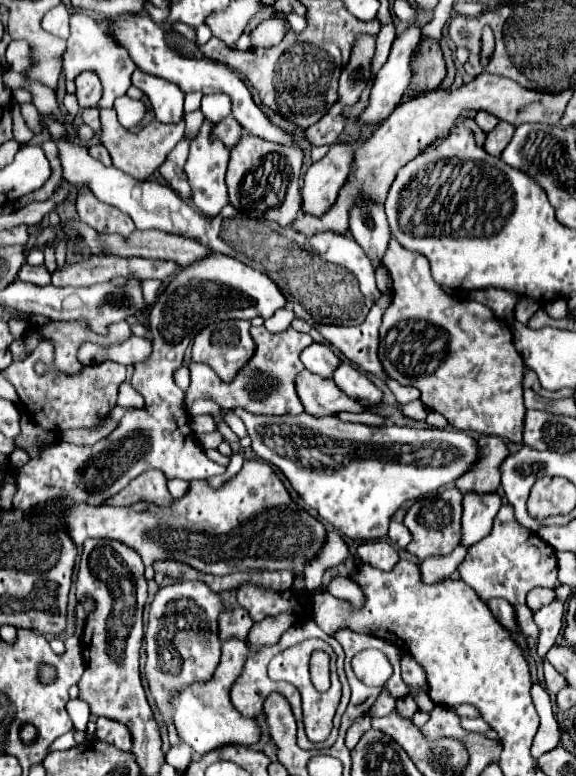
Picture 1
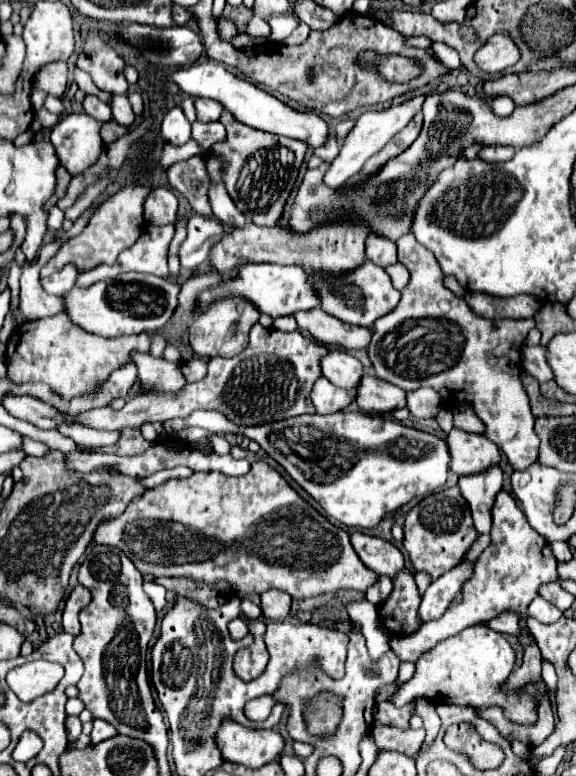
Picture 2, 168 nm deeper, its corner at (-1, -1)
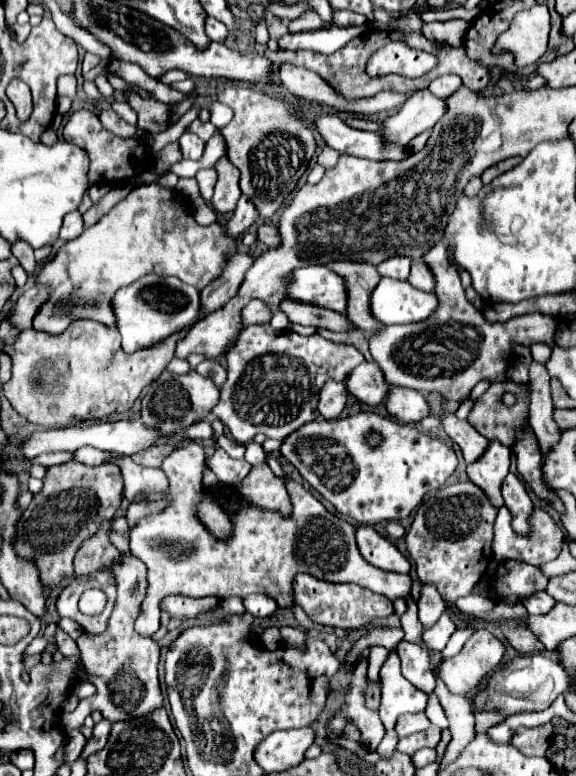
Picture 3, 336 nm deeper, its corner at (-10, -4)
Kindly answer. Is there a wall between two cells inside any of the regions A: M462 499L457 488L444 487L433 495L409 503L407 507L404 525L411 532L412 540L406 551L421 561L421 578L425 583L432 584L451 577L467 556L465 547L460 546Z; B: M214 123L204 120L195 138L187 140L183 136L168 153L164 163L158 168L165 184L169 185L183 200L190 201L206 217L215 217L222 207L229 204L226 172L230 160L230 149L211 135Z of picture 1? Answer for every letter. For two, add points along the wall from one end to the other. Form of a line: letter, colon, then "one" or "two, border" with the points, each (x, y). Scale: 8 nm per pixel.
A: two, border (459, 546), (446, 554), (427, 556), (421, 562)
B: two, border (190, 140), (187, 158), (183, 166), (190, 189), (190, 200)

